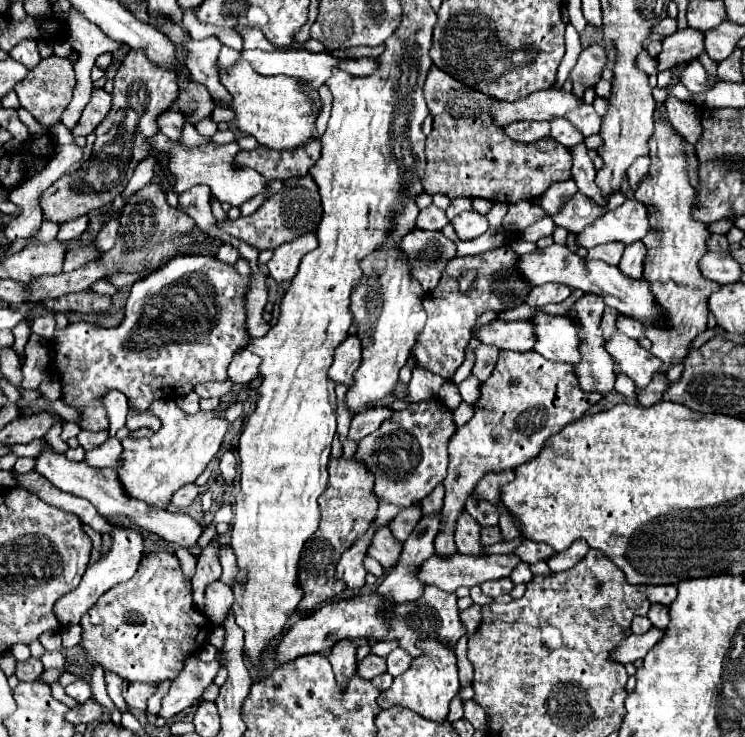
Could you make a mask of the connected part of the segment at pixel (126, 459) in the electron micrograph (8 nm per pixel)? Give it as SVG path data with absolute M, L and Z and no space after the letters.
M173 400L153 402L151 412L161 420L161 428L151 438L125 438L121 454L123 466L117 472L129 496L141 498L157 508L167 508L173 492L189 484L189 480L195 482L219 452L229 422L219 414L219 410L199 410L197 414L181 412Z

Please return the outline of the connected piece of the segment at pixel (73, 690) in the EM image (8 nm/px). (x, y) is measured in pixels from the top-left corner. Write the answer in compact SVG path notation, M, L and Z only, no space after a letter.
M75 680L73 684L69 684L69 686L65 686L65 692L67 692L67 696L71 696L71 698L75 698L75 700L79 700L81 704L83 702L87 702L89 698L91 698L91 686L85 682L85 680Z

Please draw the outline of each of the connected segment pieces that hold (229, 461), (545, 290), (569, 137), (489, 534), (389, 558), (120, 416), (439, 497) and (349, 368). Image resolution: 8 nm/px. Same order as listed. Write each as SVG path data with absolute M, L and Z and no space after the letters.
M229 450L229 452L223 454L223 458L220 460L219 470L221 471L221 478L227 484L231 484L235 480L237 474L237 459L233 450Z
M541 284L531 290L527 296L529 306L545 306L551 302L563 302L571 294L571 288L565 284Z
M557 118L551 122L551 138L561 142L565 148L573 148L575 144L583 142L581 132L567 118Z
M493 526L493 528L481 528L481 544L489 546L489 544L495 544L495 542L501 542L503 536L501 536L501 530L499 526Z
M377 528L377 532L373 534L373 544L369 544L369 552L367 556L375 558L377 562L381 562L383 566L393 566L401 554L401 544L397 540L393 540L391 530L385 528Z
M113 390L113 392L107 392L105 398L101 396L101 404L105 404L105 412L109 416L109 436L115 436L115 432L125 426L127 400L125 396L121 396L121 392Z
M437 484L437 488L433 488L433 492L425 500L421 500L423 514L435 514L435 512L439 512L441 506L443 506L443 498L445 498L445 486Z
M349 336L341 346L337 346L333 366L329 370L329 378L335 384L353 384L353 372L361 366L361 338Z

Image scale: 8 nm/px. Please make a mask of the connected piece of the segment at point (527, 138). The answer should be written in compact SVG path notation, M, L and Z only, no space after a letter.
M521 122L521 124L509 124L509 128L505 128L505 134L513 140L521 140L521 142L535 142L541 138L549 136L549 122Z

